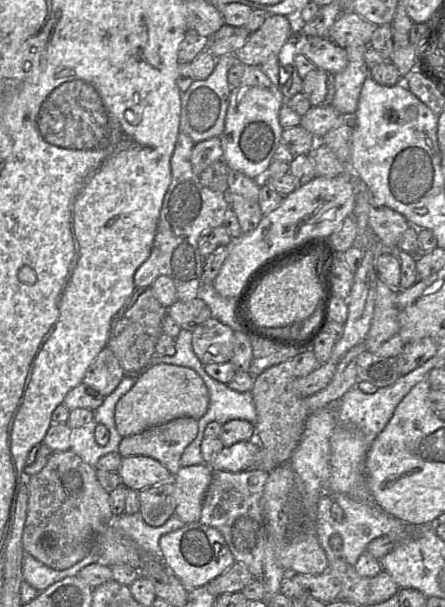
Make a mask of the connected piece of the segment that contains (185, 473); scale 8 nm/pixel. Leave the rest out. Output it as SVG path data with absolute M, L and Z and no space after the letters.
M203 463L180 467L173 476L175 484L175 515L184 524L199 522L205 492L212 470Z

